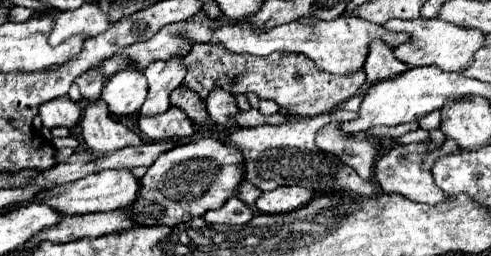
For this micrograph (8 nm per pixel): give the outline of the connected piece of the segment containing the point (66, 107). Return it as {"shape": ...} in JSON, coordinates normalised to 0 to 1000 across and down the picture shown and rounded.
{"shape":[[[118,375],[110,391],[98,391],[94,406],[81,406],[81,461],[94,500],[151,500],[163,477],[163,453],[167,430],[155,398],[143,391],[143,375]]]}

